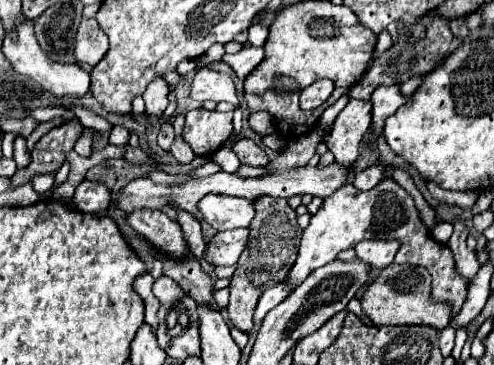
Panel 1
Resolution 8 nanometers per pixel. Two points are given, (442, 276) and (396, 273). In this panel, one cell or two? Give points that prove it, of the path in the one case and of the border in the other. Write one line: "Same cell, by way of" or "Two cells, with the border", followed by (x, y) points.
Two cells, with the border (393, 263), (410, 264), (410, 266), (425, 267), (431, 273), (432, 276), (431, 296), (434, 297), (436, 301), (449, 303), (452, 308), (452, 317)

